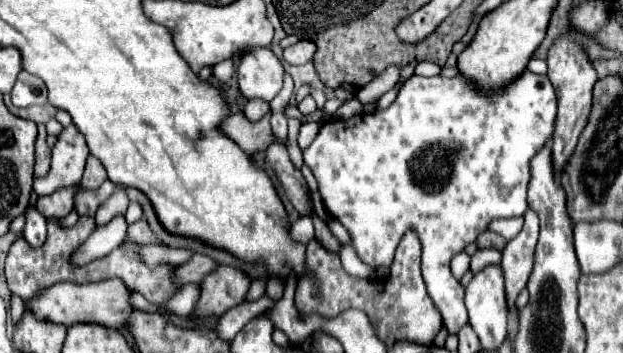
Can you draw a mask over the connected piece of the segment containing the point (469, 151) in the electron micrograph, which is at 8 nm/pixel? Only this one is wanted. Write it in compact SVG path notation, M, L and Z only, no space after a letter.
M529 70L501 94L493 96L479 94L459 74L455 78L411 76L387 110L353 116L351 120L325 122L311 146L303 150L303 160L319 182L319 194L327 212L347 228L359 258L371 268L389 266L405 230L417 230L427 292L439 308L449 334L457 334L467 324L467 308L463 304L465 290L453 278L449 262L469 242L475 242L491 220L525 214L529 160L551 138L555 114L557 98L551 80Z

